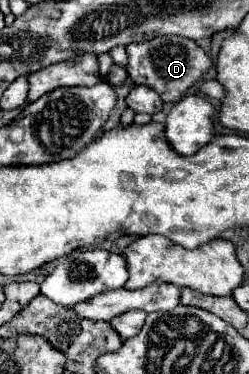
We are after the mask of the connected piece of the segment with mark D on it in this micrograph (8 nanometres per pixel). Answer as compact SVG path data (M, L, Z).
M165 35L145 43L127 45L127 55L129 79L135 85L147 85L157 91L163 103L177 103L185 95L185 91L197 85L201 81L201 75L211 67L211 59L205 55L205 51L195 41L179 35Z

